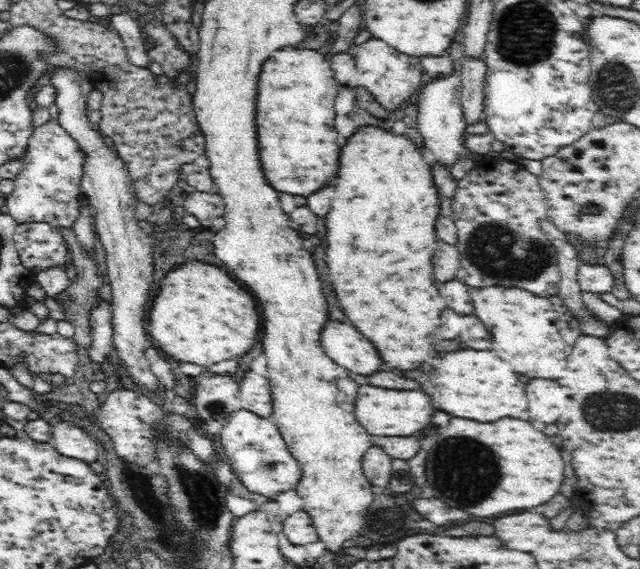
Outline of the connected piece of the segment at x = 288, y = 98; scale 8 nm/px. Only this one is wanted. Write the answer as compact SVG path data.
M277 47L260 63L256 77L252 122L260 174L263 175L264 182L274 190L305 196L327 183L328 178L334 175L341 150L332 123L333 98L337 94L337 86L330 69L329 56L315 48Z

